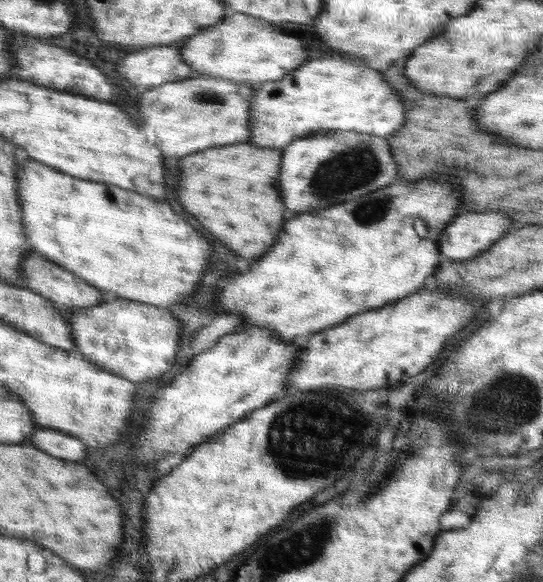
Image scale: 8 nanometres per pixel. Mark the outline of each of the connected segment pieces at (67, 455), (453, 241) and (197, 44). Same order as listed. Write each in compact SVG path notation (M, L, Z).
M45 427L34 428L32 436L25 441L25 444L34 444L36 448L48 452L50 456L74 462L85 459L88 454L88 446L84 441L65 432Z
M473 212L450 223L440 236L441 258L461 261L488 251L512 230L513 216L508 212Z
M231 12L220 23L200 30L178 42L182 61L188 63L196 76L228 79L236 83L259 85L280 80L310 60L310 43L296 35L274 30L270 21Z

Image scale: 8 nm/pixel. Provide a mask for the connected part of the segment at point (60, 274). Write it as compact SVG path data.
M32 250L22 262L22 275L20 286L38 293L44 298L53 300L55 304L58 304L65 311L67 317L72 312L76 312L76 310L92 308L92 306L98 306L103 302L101 291L98 288L87 284L84 280L75 276L73 272L58 266L58 264L45 259Z

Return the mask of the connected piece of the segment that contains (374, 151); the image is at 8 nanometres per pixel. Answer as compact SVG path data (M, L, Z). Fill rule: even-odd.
M332 129L302 136L282 149L278 191L291 217L354 200L394 182L397 175L398 165L386 137Z

